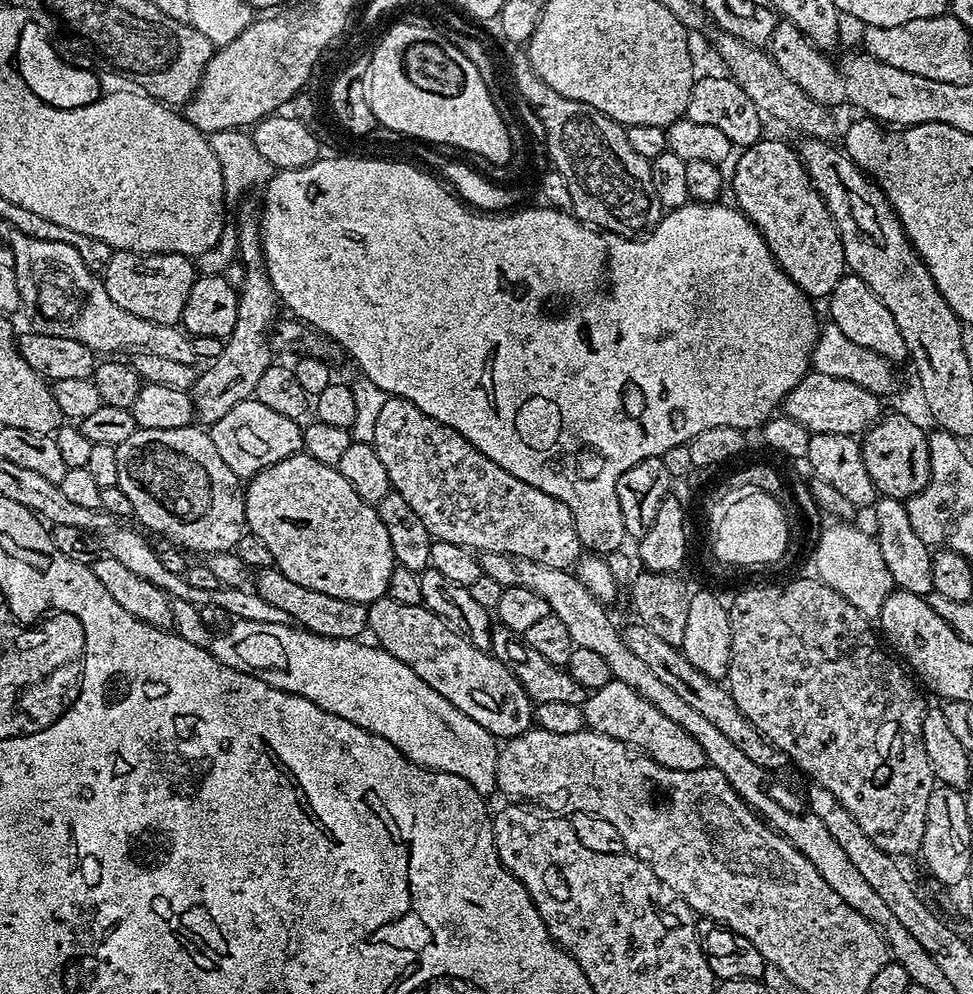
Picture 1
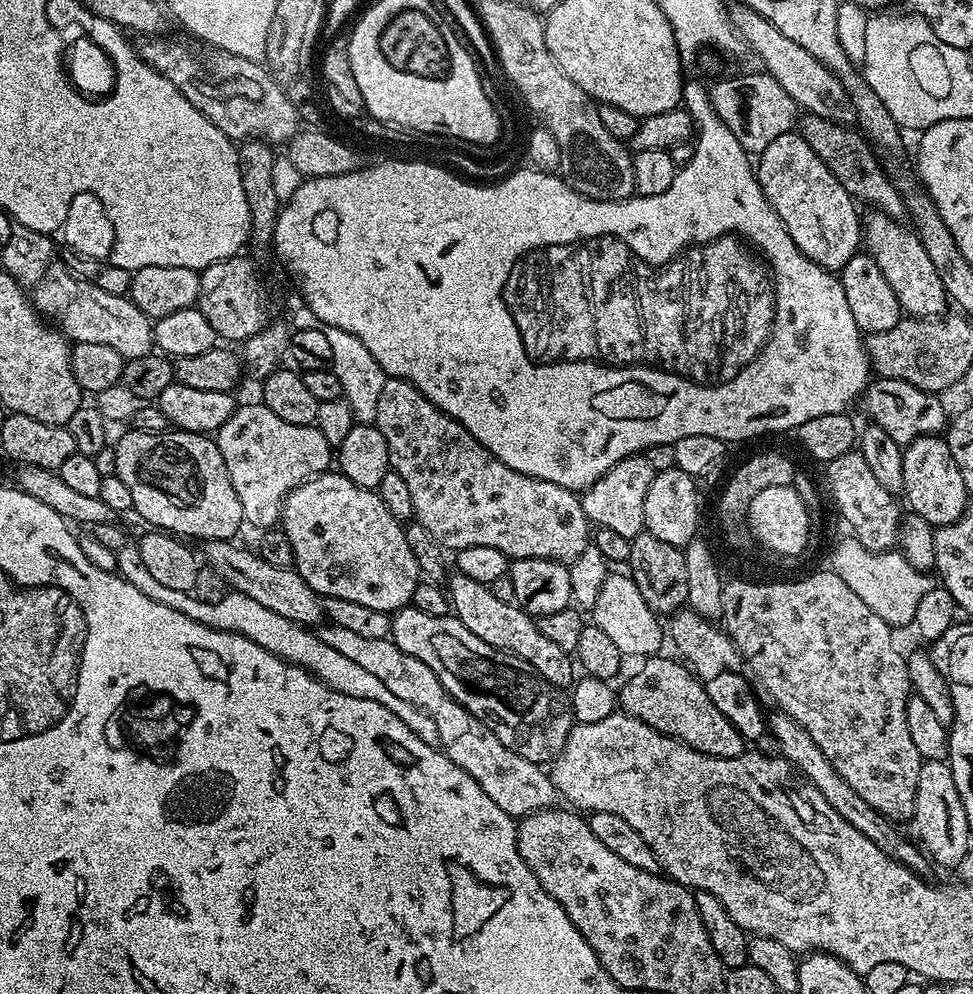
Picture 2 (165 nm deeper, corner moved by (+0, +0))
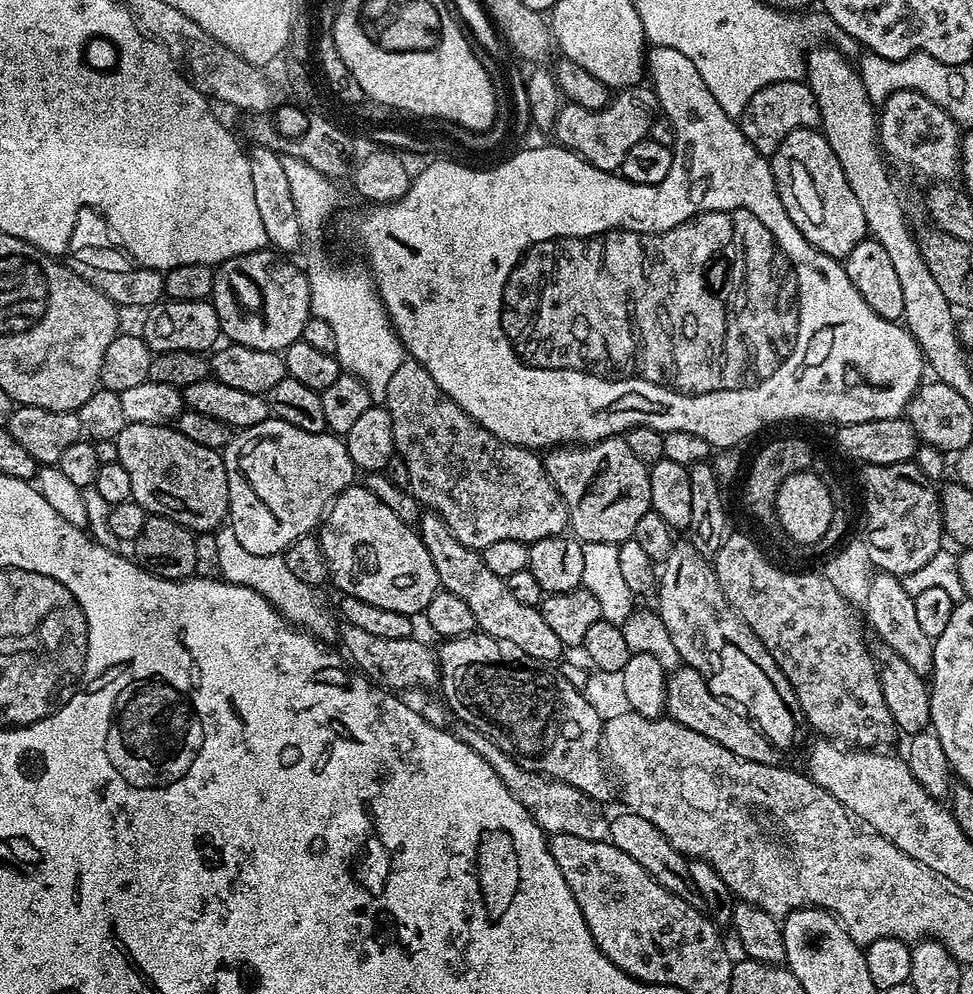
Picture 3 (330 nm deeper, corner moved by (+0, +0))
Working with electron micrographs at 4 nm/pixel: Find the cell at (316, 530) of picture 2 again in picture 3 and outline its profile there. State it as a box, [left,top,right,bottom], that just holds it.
[318,486,441,617]

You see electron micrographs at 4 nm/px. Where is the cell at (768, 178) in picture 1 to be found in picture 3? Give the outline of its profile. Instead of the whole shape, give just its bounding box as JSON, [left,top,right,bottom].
[770,128,869,261]

